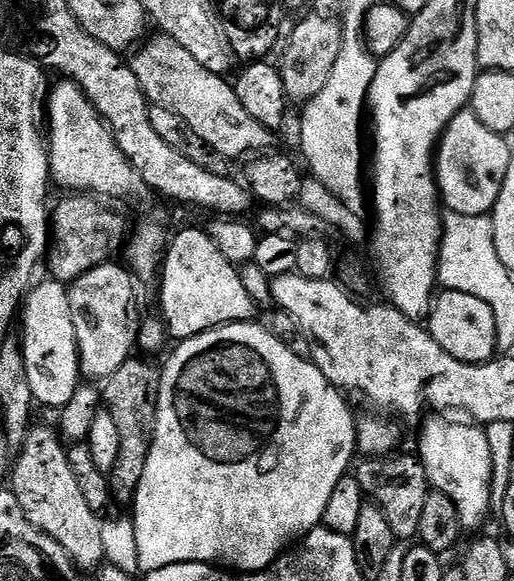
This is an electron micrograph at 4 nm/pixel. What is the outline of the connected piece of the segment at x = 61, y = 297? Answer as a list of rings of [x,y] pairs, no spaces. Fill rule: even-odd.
[[[55,281],[47,282],[37,282],[29,290],[22,304],[22,342],[26,357],[26,374],[30,377],[33,400],[44,409],[65,407],[82,383],[80,354],[70,313],[68,287]]]

